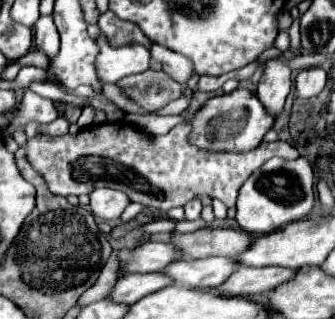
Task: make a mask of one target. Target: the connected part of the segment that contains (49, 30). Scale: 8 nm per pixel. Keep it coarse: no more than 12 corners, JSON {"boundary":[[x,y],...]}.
{"boundary":[[49,17],[35,23],[35,49],[59,53],[59,33]]}

